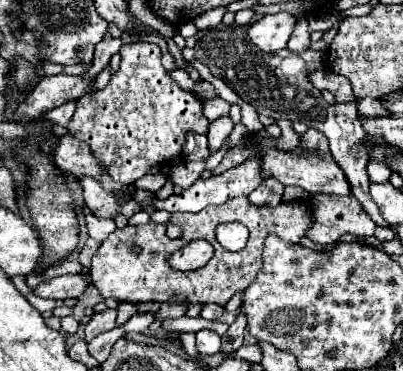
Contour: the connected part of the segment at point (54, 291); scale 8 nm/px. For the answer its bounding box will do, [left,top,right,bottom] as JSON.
[34,274,88,300]

